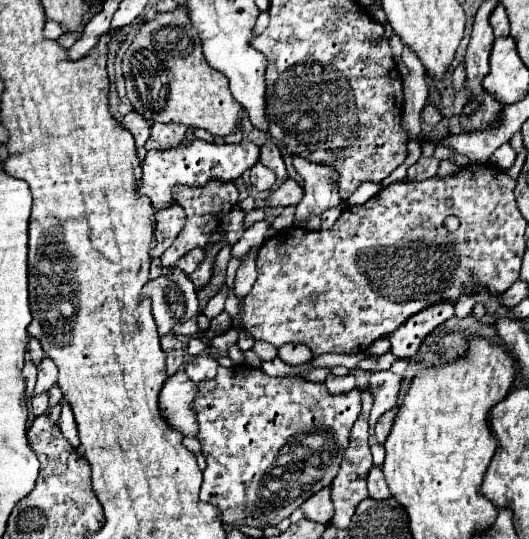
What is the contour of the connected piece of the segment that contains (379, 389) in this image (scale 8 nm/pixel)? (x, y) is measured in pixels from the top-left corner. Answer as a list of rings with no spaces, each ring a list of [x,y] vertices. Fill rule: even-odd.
[[[391,370],[369,372],[367,392],[371,392],[371,396],[373,396],[373,408],[369,414],[369,428],[375,428],[375,422],[379,420],[379,416],[383,412],[397,406],[399,384],[401,384],[401,376],[393,374]]]

